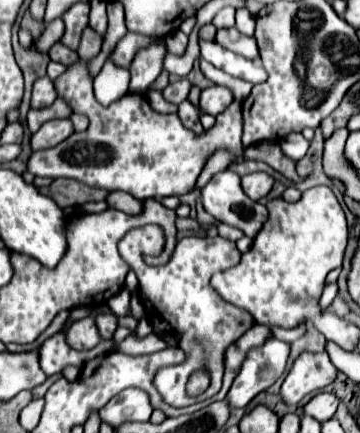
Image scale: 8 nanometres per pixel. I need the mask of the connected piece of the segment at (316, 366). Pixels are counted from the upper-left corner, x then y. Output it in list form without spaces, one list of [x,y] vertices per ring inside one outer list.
[[[327,351],[301,353],[281,385],[283,403],[297,405],[305,395],[323,391],[337,379],[337,373],[339,371],[331,363]]]

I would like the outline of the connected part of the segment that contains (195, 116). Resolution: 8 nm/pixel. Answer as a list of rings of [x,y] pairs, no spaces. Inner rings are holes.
[[[183,101],[183,105],[179,105],[179,117],[185,123],[185,127],[191,129],[195,135],[203,133],[203,125],[199,121],[199,111],[189,101]]]

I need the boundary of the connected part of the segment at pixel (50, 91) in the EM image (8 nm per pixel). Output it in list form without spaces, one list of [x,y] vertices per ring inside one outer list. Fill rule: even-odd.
[[[45,75],[41,79],[35,81],[33,85],[33,97],[31,97],[31,107],[33,109],[43,109],[43,107],[51,107],[53,101],[57,99],[57,91],[53,81]]]

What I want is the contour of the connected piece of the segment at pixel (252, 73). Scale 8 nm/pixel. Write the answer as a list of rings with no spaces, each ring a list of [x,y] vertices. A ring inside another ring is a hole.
[[[199,39],[199,47],[201,47],[203,59],[207,59],[217,69],[229,73],[231,77],[237,77],[237,79],[243,79],[249,83],[263,83],[267,79],[267,71],[257,61],[245,59],[243,55],[233,53],[215,41]]]

